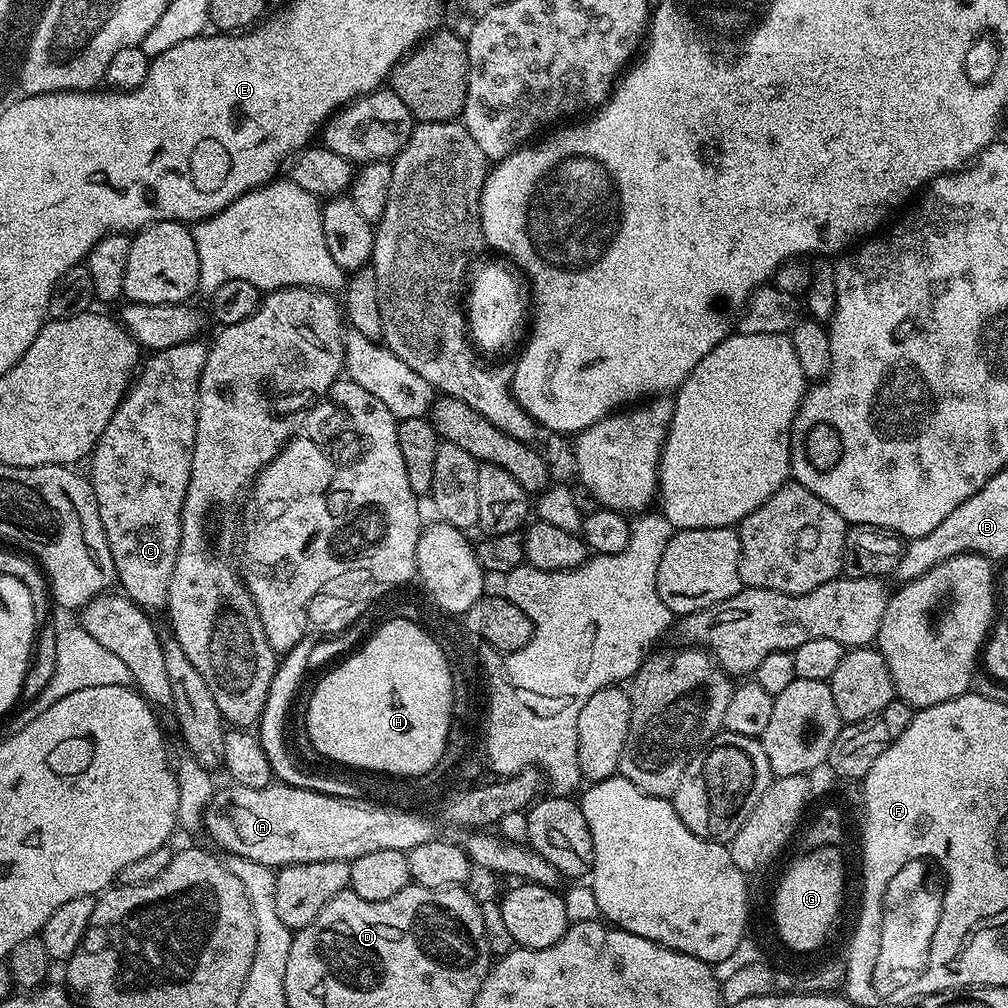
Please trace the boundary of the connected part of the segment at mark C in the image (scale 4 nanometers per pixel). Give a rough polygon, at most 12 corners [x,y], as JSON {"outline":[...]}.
{"outline":[[209,345],[153,352],[91,454],[116,579],[168,607]]}

